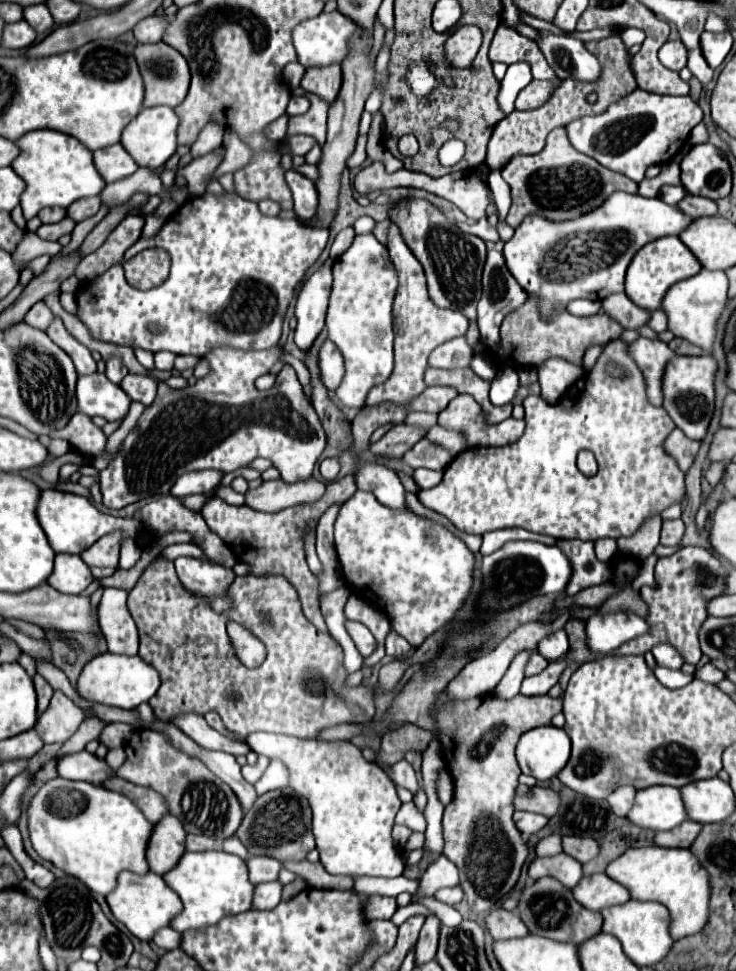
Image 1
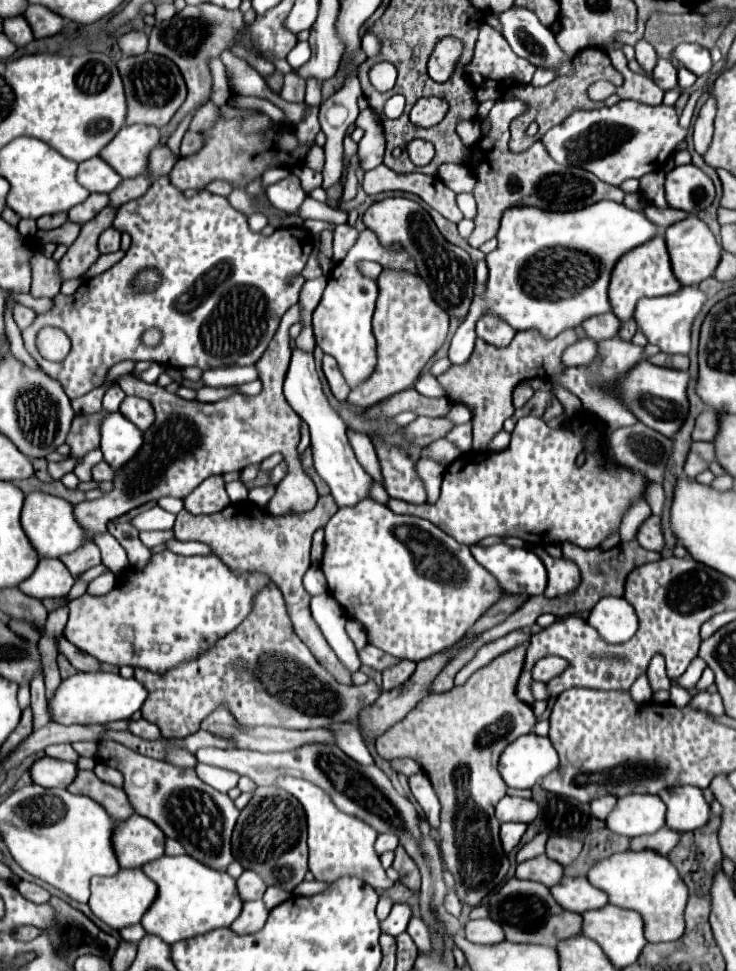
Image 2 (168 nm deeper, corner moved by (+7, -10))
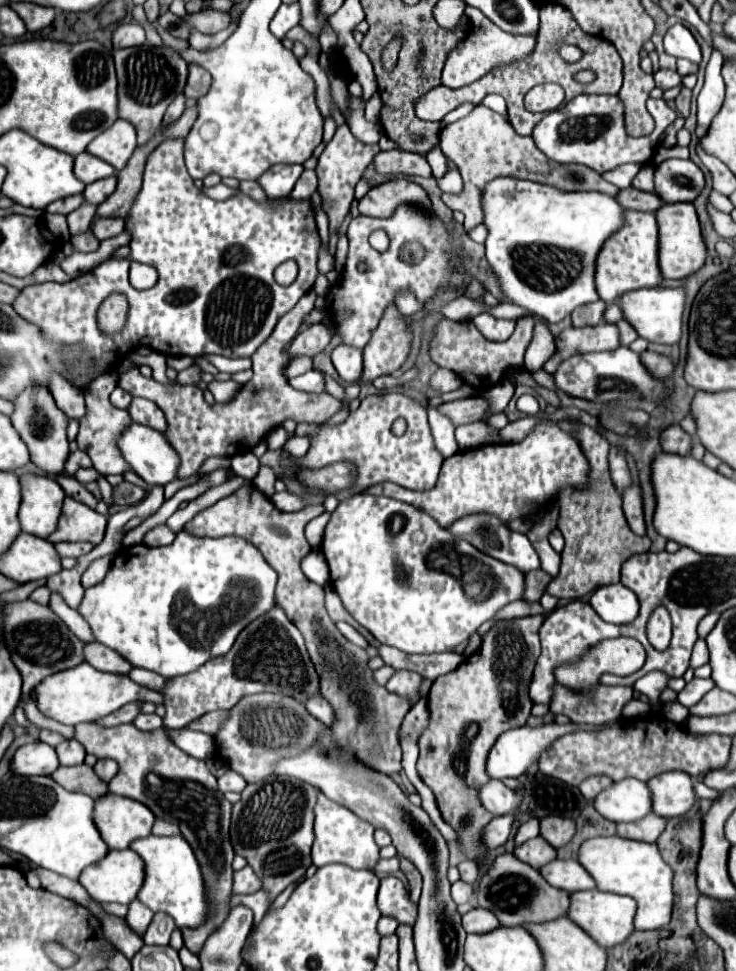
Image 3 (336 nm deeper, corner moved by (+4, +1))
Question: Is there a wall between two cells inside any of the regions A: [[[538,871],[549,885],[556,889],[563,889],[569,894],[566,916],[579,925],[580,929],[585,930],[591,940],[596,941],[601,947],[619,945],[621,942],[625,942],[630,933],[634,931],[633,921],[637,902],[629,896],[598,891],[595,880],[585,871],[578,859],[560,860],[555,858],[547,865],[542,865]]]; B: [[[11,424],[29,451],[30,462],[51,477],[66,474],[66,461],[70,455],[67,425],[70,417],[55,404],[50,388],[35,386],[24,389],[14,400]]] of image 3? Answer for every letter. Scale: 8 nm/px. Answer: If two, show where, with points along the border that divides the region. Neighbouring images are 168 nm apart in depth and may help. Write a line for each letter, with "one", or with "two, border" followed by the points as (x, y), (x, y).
A: two, border (595, 888), (573, 890), (568, 893)
B: one

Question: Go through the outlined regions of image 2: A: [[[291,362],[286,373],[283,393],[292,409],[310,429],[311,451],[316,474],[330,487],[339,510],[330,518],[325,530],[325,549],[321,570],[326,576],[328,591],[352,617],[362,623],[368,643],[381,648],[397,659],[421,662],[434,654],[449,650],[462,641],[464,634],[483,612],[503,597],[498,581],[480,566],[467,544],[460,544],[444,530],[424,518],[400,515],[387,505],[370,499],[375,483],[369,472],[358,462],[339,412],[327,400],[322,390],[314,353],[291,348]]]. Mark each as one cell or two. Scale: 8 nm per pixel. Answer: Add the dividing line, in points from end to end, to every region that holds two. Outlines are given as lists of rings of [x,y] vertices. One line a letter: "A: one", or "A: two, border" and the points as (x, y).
A: two, border (369, 499), (365, 498), (354, 505), (339, 507)

